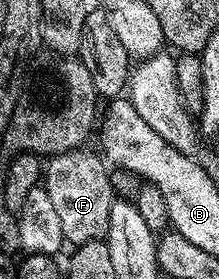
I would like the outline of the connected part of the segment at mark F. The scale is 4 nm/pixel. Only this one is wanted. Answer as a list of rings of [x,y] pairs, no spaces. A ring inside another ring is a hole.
[[[72,150],[52,155],[48,159],[51,161],[46,161],[45,164],[45,187],[49,199],[57,209],[64,241],[71,246],[78,246],[90,240],[102,240],[106,237],[109,230],[109,212],[113,203],[111,176],[107,173],[108,165],[98,155],[95,157],[93,153],[83,151],[87,150]]]

